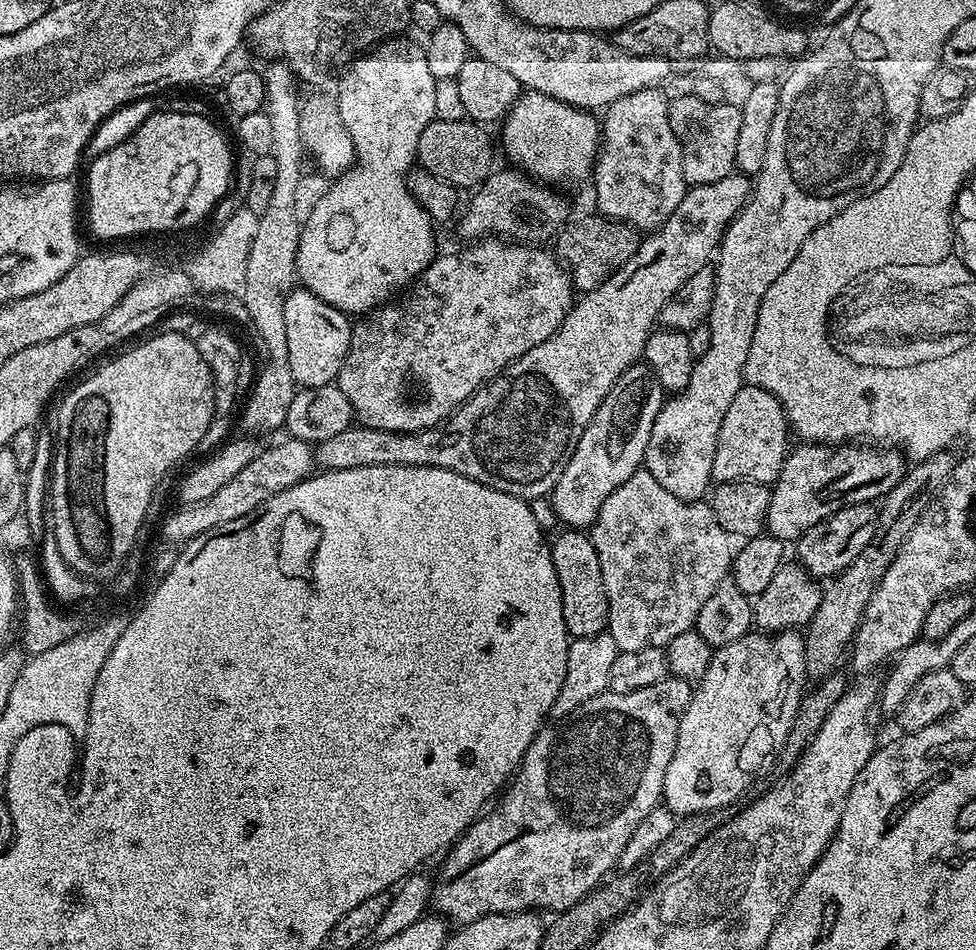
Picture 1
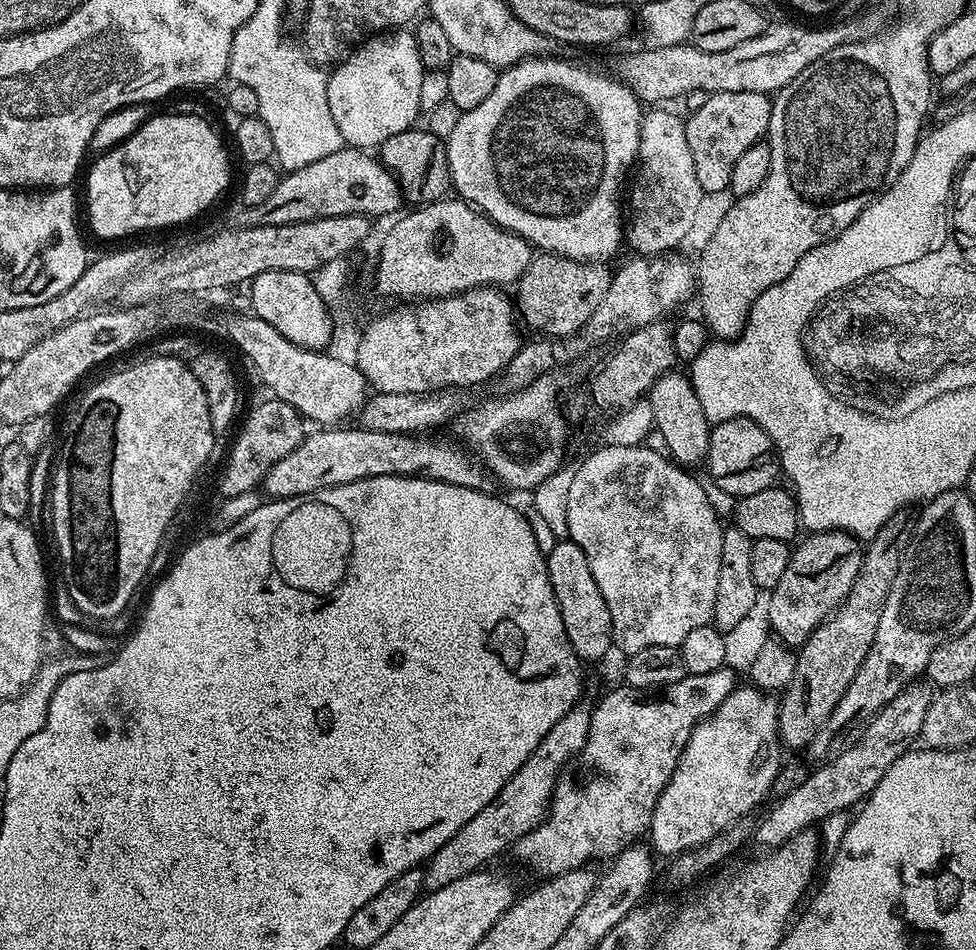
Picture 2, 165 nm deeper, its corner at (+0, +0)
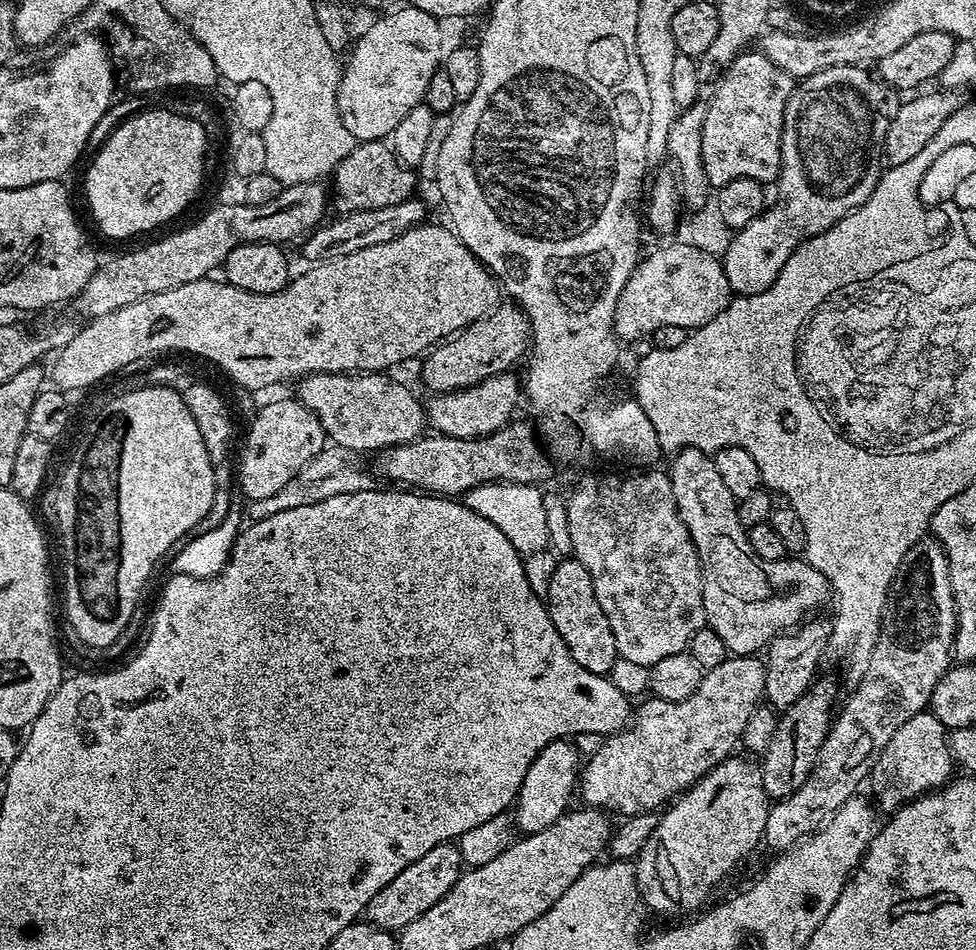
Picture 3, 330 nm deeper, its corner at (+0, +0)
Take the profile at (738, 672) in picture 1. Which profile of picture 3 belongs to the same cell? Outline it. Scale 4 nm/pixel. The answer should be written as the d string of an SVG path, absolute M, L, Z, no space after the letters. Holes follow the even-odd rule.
M733 754L711 768L667 809L668 813L665 811L661 815L658 826L654 826L654 834L650 834L646 846L635 857L636 885L645 909L652 911L653 908L668 916L680 916L683 912L699 913L713 899L712 891L756 847L761 847L769 807L770 801L762 786L762 768L759 763L751 764L750 761L743 760L740 754Z

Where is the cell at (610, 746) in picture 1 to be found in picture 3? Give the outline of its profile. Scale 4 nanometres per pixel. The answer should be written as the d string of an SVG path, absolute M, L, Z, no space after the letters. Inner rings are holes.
M729 655L718 666L707 669L698 682L698 690L682 702L666 702L648 698L644 705L635 709L627 728L605 736L600 745L587 757L578 781L578 796L590 808L602 808L620 818L637 816L643 812L655 812L673 798L688 791L714 766L728 759L737 751L740 736L750 722L750 714L764 700L764 661L759 655Z

